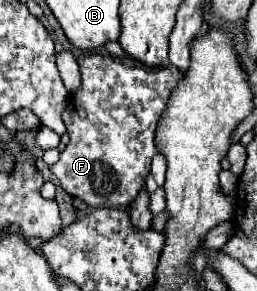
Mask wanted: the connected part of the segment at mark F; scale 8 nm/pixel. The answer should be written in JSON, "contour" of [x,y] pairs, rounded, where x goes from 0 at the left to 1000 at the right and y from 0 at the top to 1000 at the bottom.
{"contour":[[[311,186],[304,220],[319,302],[280,330],[280,357],[249,385],[272,495],[233,522],[233,550],[195,570],[195,591],[272,674],[342,708],[475,715],[560,646],[584,550],[615,522],[599,502],[615,405],[716,254],[685,227],[615,247],[490,234],[436,192],[397,186]]]}

